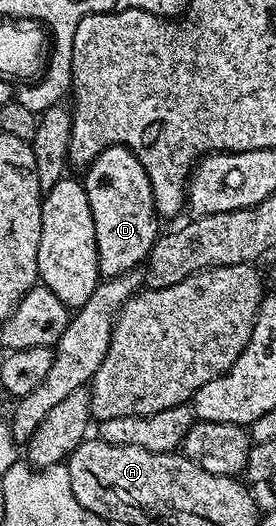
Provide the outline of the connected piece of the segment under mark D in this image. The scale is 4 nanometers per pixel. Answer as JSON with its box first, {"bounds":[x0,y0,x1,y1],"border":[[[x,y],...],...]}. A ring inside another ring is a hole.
{"bounds":[81,144,160,277],"border":[[[114,144],[92,164],[86,165],[87,177],[81,183],[93,210],[93,226],[97,238],[97,262],[100,277],[120,276],[136,271],[146,261],[151,247],[160,235],[160,217],[155,211],[155,199],[145,166],[125,146]]]}

